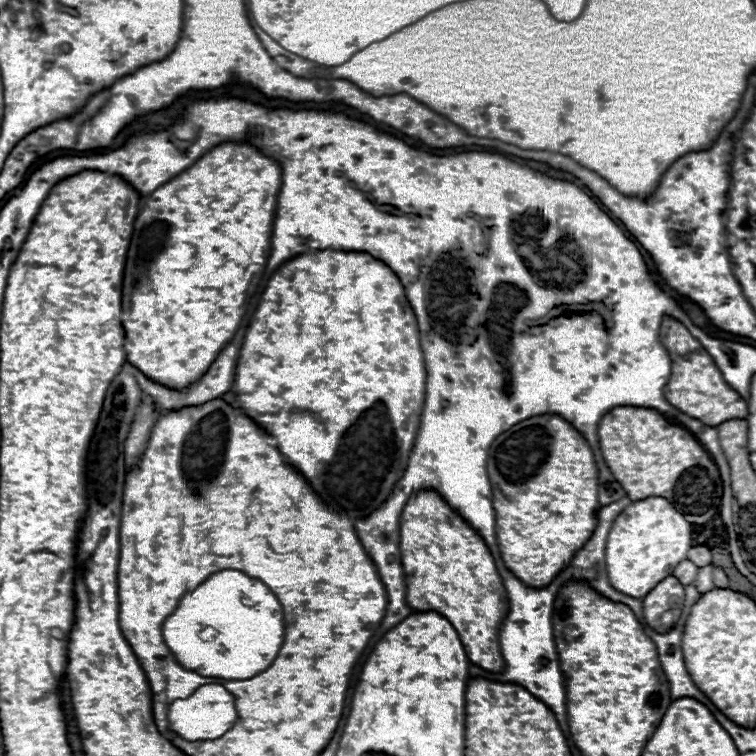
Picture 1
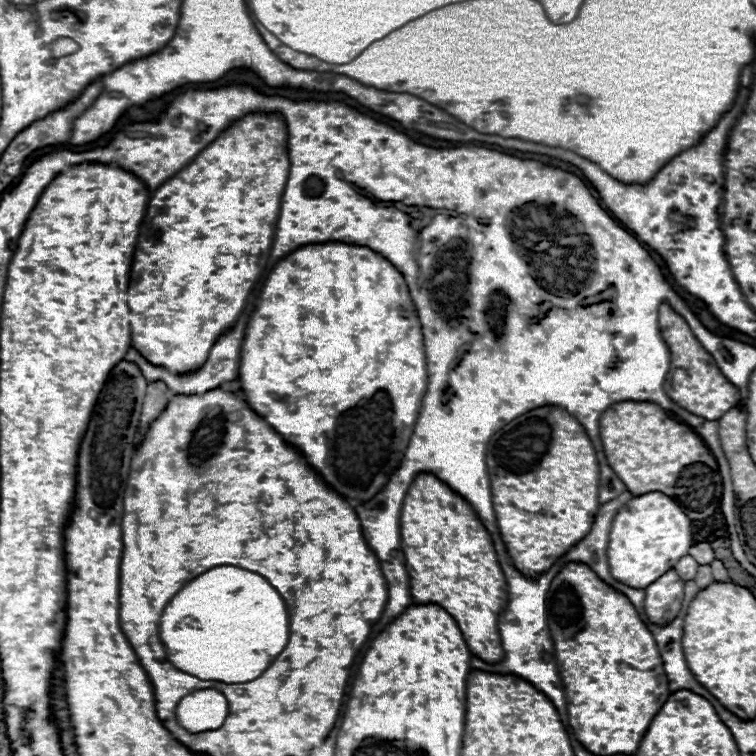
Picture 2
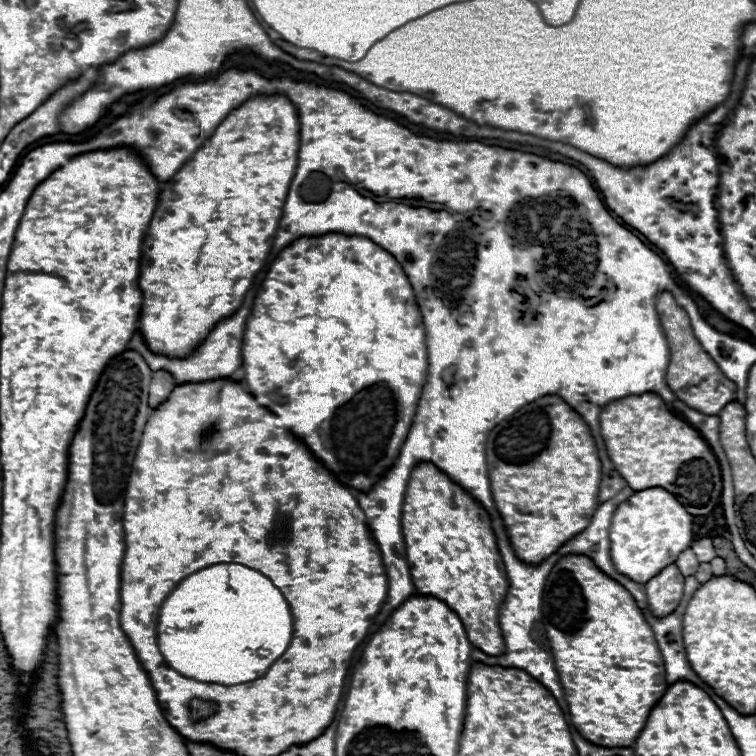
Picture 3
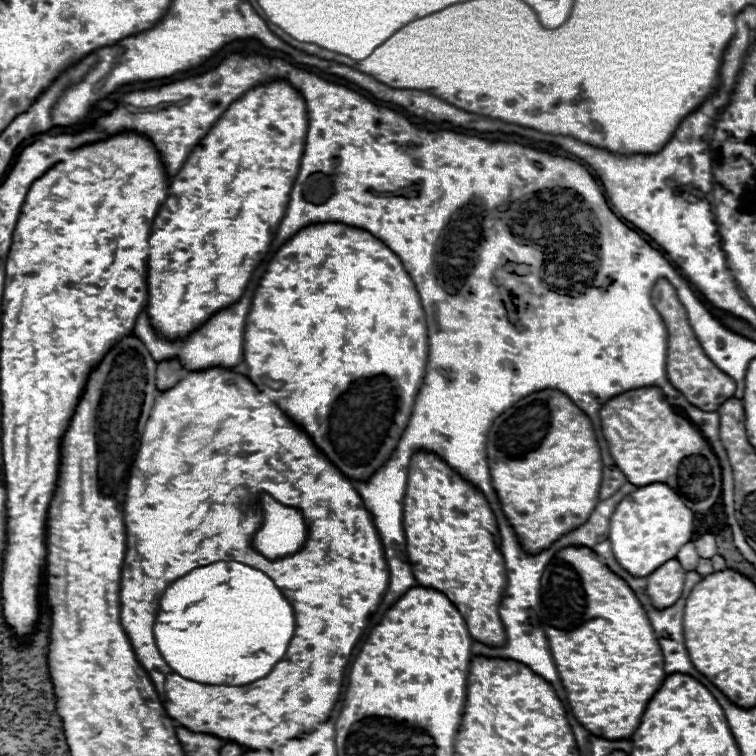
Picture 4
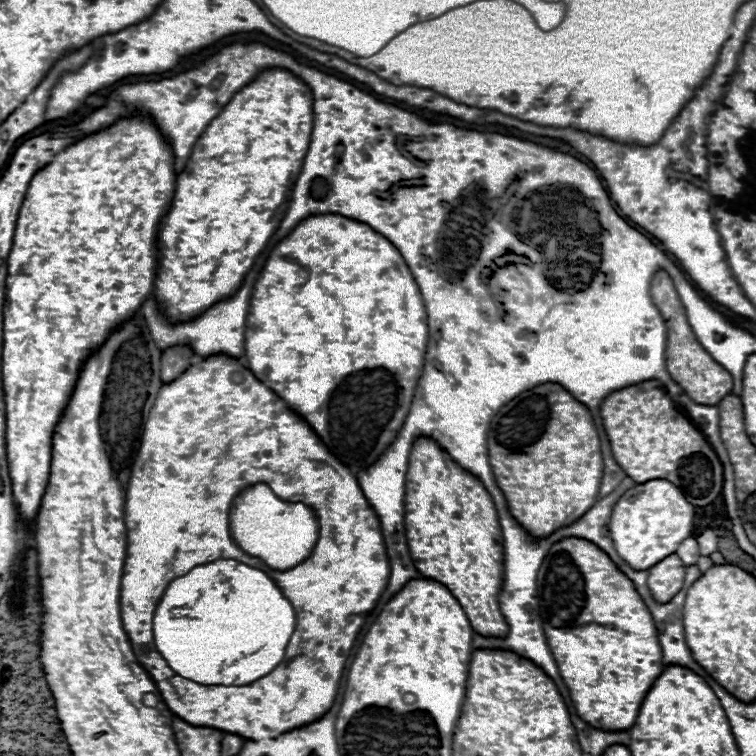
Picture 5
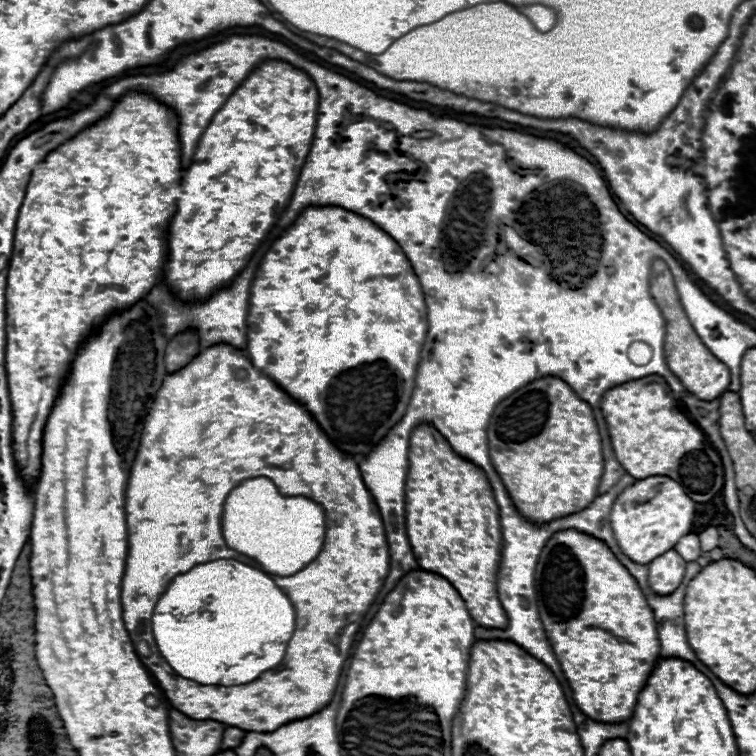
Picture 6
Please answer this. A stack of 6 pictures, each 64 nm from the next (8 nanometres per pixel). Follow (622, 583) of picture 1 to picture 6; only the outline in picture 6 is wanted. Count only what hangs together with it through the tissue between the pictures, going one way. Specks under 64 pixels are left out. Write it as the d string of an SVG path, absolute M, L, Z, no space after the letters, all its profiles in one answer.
M648 476L626 486L610 512L610 526L622 552L638 564L648 564L660 554L672 550L692 528L694 500L688 498L682 484L668 476Z

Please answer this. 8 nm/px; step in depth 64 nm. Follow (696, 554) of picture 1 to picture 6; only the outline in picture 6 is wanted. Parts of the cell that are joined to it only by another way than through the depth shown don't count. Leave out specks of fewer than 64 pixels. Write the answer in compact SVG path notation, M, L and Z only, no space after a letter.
M710 526L700 534L700 548L704 552L708 552L708 550L712 550L716 546L718 546L718 530L714 526Z

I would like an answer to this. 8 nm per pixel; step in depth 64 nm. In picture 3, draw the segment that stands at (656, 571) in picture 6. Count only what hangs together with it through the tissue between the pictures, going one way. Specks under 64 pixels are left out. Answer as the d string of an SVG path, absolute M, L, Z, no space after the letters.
M668 564L660 576L654 576L646 584L648 606L656 616L670 614L680 602L680 570L676 564Z

